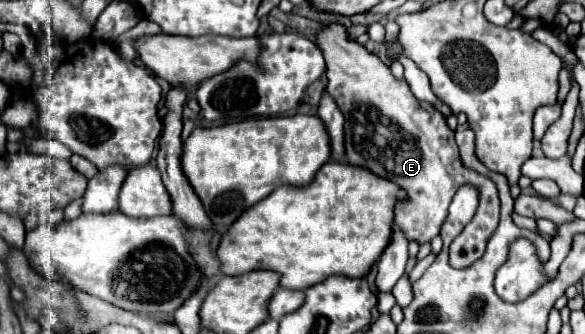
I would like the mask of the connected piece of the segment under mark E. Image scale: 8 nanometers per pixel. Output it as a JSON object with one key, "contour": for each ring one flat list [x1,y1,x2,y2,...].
{"contour":[[342,25,324,27,324,31,318,33,316,39,318,39,320,51,324,53,326,67,328,67,328,71,326,71,326,77,328,77,326,91,336,101,336,105,342,111,344,121,346,121,344,123,346,159,348,159,350,165,364,167,364,169,368,169,370,173,374,173,374,175,378,175,382,179,390,179,392,183,396,183,406,193,406,199,396,203,394,217,396,217,396,223,408,235,408,239,414,239,420,245,426,243,426,241,432,241,440,233,440,227,442,227,442,223,444,223,444,219,448,215,448,205,450,205,452,197,456,195,456,191,462,185,472,185,476,189,482,189,480,203,478,203,478,209,474,213,474,219,464,227,449,249,449,263,452,267,465,268,471,265,482,257,489,237,494,233,494,229,498,227,500,201,498,201,496,185,488,177,478,175,478,173,468,171,468,169,462,167,460,153,458,153,458,147,454,143,454,131,448,129,446,117,440,111,436,111,430,103,416,101,416,97,412,95,408,83,404,79,396,79,390,73,390,69,376,55,366,51,356,41,350,41,348,35,346,35,346,29]]}

